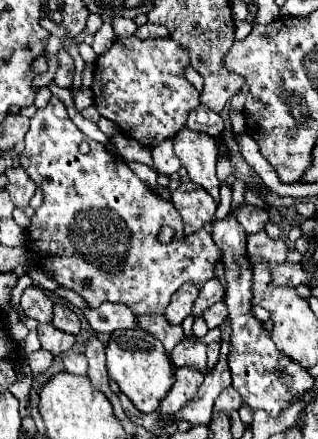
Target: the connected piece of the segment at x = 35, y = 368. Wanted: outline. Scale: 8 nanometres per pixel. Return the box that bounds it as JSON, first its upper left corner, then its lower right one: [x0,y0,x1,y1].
[27,349,53,373]

